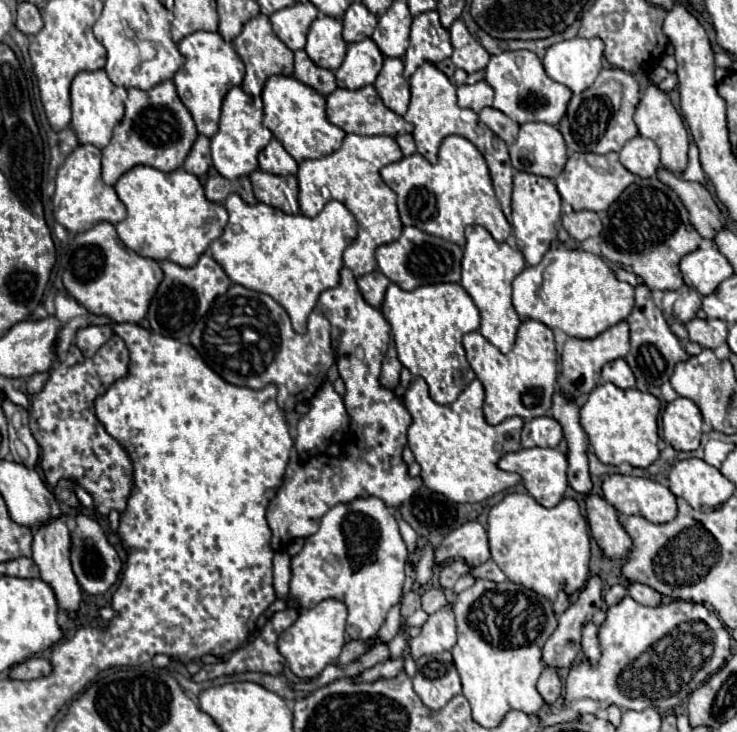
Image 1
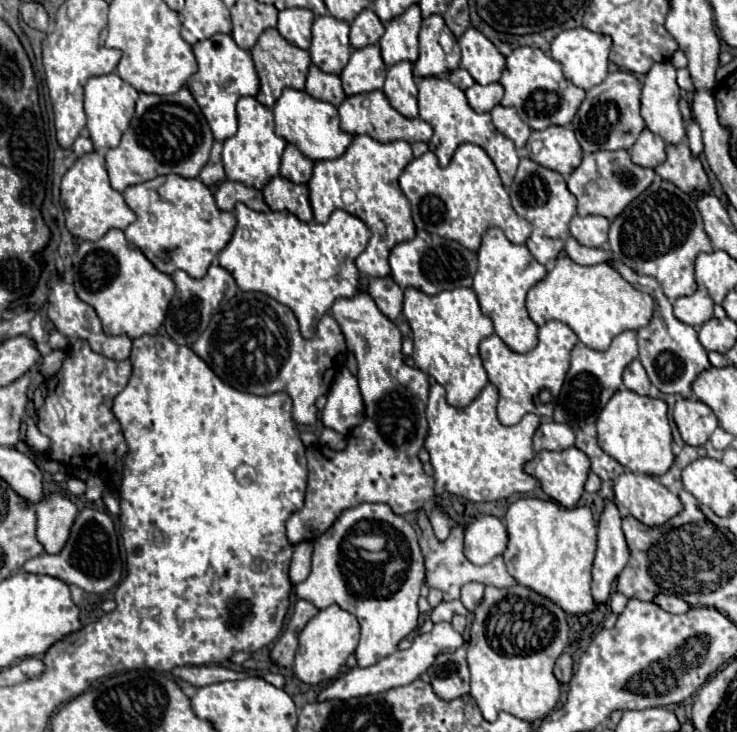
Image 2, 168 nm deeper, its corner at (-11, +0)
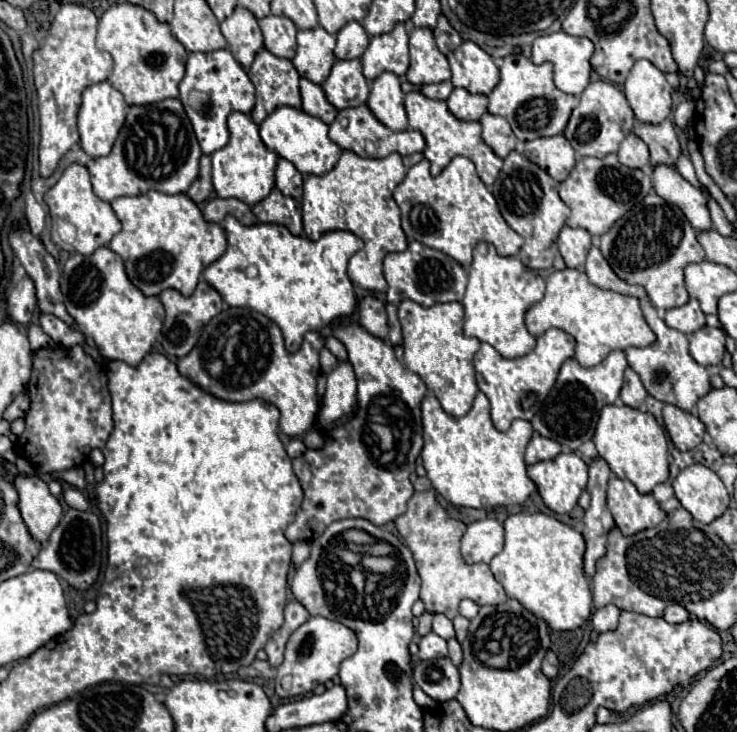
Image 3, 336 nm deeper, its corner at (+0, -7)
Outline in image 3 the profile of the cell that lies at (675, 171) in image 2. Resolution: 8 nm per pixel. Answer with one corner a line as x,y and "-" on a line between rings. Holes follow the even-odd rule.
665,119
665,123
661,123
661,125
640,122
633,128
633,131
647,143
647,147
651,151
651,167
653,169
657,165
675,167
677,159
681,157
681,147
679,147
679,139
677,139
675,125
671,119

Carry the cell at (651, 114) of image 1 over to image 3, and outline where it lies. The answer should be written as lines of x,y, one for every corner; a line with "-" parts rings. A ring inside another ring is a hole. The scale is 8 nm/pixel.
637,61
631,67
623,87
637,121
659,125
671,113
673,87
667,83
665,75
649,61

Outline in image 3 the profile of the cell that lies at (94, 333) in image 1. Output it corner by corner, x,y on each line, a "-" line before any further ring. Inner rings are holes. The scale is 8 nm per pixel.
15,231
9,235
9,243
25,267
27,275
33,279
37,289
37,305
41,313
53,313
73,329
77,329
75,319
67,313
63,305
63,295
59,291
59,267
55,259
45,251
29,231

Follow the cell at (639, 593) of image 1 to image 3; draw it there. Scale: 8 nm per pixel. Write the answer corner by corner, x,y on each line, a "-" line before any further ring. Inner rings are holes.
673,603
673,605
669,605
669,607
665,609
663,619
665,619
667,623
683,623
685,619
689,619
689,613
687,613
681,605

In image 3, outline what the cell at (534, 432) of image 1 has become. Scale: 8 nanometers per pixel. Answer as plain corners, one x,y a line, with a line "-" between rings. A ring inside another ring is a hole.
535,433
527,445
527,451
525,451
525,463
527,465
533,465
537,461
545,461
545,459
553,459
561,453
561,445
553,439
547,439
539,433

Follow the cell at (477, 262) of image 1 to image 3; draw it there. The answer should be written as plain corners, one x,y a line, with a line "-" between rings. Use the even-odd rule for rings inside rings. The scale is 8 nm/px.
477,243
473,249
473,263
469,267
469,283
463,297
465,323
463,331
467,337
477,337
489,343
505,359
527,355
535,347
535,337
529,335
523,319
525,311
537,303
545,293
543,277
527,269
519,257
503,257
491,243

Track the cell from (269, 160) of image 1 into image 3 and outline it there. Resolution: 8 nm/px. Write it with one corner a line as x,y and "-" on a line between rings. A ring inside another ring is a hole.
279,157
277,161
277,169
275,169
275,187
293,199
301,199
303,193
303,175
295,169
293,163
289,163
287,159

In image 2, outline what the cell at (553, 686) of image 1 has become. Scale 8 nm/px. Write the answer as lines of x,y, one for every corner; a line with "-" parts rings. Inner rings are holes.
562,652
560,658
556,660
556,666
554,666
554,674
560,682
570,682
572,678
572,656
568,652

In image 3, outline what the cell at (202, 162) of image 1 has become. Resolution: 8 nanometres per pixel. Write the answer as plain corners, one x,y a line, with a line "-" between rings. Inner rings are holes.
201,155
201,171
199,171
199,177
193,181
193,185
189,187
187,195
189,195
195,203
205,203
205,201
213,195
211,157
209,157
209,155

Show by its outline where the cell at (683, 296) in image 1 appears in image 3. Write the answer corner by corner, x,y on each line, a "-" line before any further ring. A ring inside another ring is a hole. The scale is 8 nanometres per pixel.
689,299
685,305
667,309
665,323
671,329
677,329
681,333
693,333
705,325
705,313
699,307
697,299

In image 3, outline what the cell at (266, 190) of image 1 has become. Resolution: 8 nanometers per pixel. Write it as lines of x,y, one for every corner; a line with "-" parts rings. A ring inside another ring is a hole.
273,189
263,201
253,205
253,213
261,223
285,225
293,235
303,235
301,213
297,203
295,203
295,211
291,211
285,203
285,195
279,189

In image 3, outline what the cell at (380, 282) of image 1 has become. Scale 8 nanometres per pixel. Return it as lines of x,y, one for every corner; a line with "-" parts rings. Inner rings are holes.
371,295
363,297
359,303
359,321
371,335
387,339
389,325
387,325
387,311
383,299

